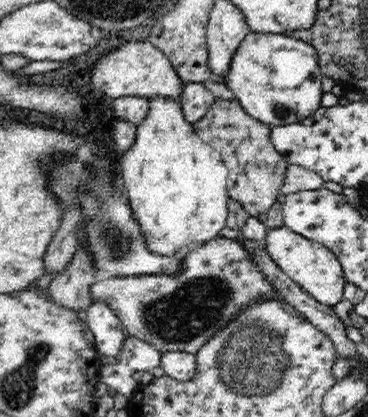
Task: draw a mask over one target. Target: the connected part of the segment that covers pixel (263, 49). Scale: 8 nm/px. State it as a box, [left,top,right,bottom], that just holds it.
[228,33,323,127]

